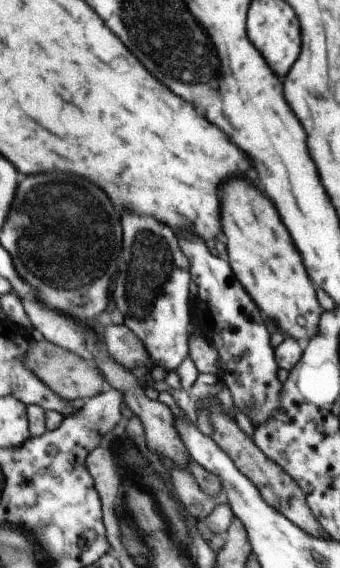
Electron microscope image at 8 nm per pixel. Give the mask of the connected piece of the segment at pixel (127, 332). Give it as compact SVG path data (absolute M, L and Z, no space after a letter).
M111 323L105 326L104 343L112 357L130 371L136 371L138 364L153 367L153 362L142 343L142 338L137 338L126 324Z

